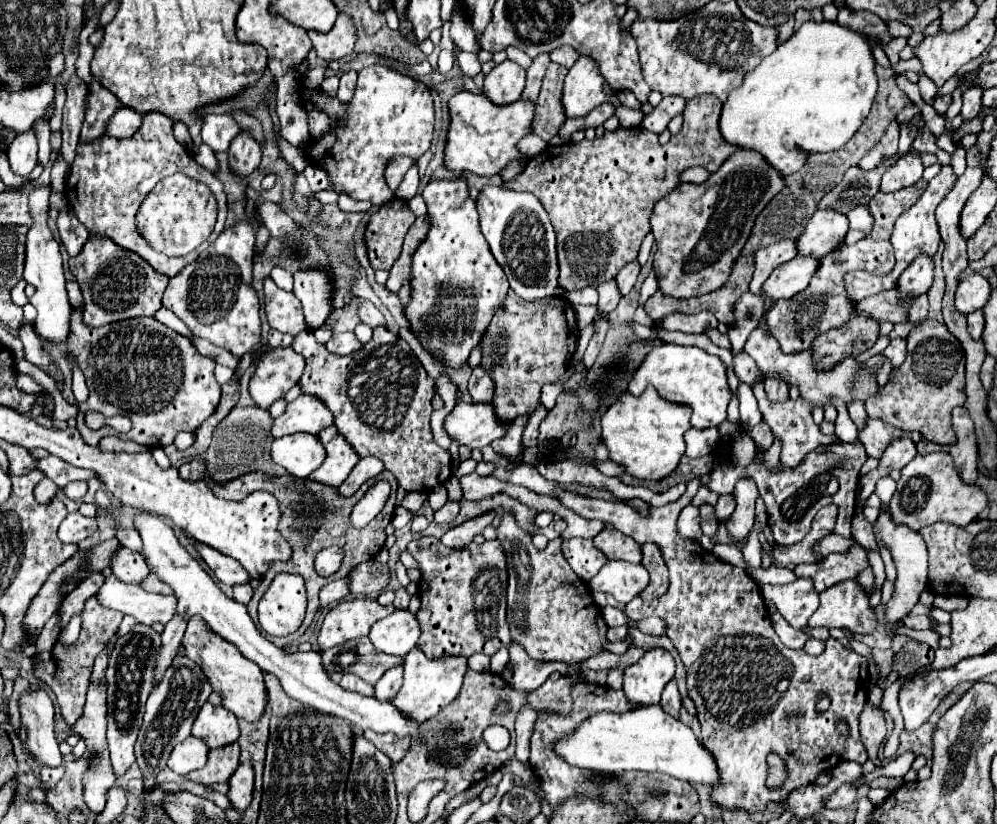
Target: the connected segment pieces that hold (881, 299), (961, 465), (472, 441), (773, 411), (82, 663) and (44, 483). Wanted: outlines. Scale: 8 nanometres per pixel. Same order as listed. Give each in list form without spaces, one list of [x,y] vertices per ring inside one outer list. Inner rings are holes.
[[[891,289],[891,291],[881,291],[877,295],[869,295],[861,301],[855,303],[855,315],[865,315],[871,319],[877,319],[877,323],[905,323],[907,321],[907,309],[913,301],[905,301],[905,305],[899,305],[897,299],[899,291]]]
[[[955,407],[951,411],[951,427],[955,431],[957,441],[953,445],[935,445],[931,441],[919,441],[917,453],[927,455],[933,451],[945,451],[953,457],[953,463],[957,467],[957,473],[965,483],[977,483],[977,445],[975,445],[975,429],[973,421],[969,419],[969,413],[965,407]]]
[[[461,401],[445,417],[443,429],[451,441],[457,441],[469,449],[483,449],[491,445],[491,441],[503,437],[509,425],[497,421],[493,405]]]
[[[755,383],[753,385],[753,393],[757,397],[757,403],[759,403],[759,411],[763,415],[763,421],[771,427],[773,435],[781,441],[783,449],[781,449],[781,463],[789,469],[793,467],[799,467],[803,461],[805,461],[805,455],[813,449],[817,449],[819,445],[827,444],[839,444],[840,439],[835,435],[823,435],[819,431],[819,427],[815,425],[813,421],[813,415],[811,415],[811,409],[813,405],[811,403],[805,403],[805,399],[797,397],[797,399],[788,399],[785,402],[770,402],[765,395],[765,389],[763,389],[763,383]]]
[[[89,597],[87,603],[85,603],[85,609],[81,613],[83,617],[83,627],[81,627],[79,639],[67,647],[67,657],[63,661],[57,661],[55,667],[59,669],[45,669],[45,667],[37,667],[33,669],[33,675],[43,681],[45,685],[49,685],[57,697],[57,703],[59,703],[59,709],[61,709],[61,715],[63,719],[73,725],[81,711],[83,711],[83,705],[85,705],[85,691],[87,691],[87,683],[93,669],[94,661],[103,651],[103,647],[106,646],[107,641],[113,637],[113,633],[119,629],[119,623],[123,619],[123,615],[119,611],[113,611],[113,609],[105,609],[97,603],[95,597]]]
[[[47,477],[41,479],[41,483],[35,487],[35,499],[40,504],[50,503],[54,497],[57,497],[57,493],[57,485]]]

